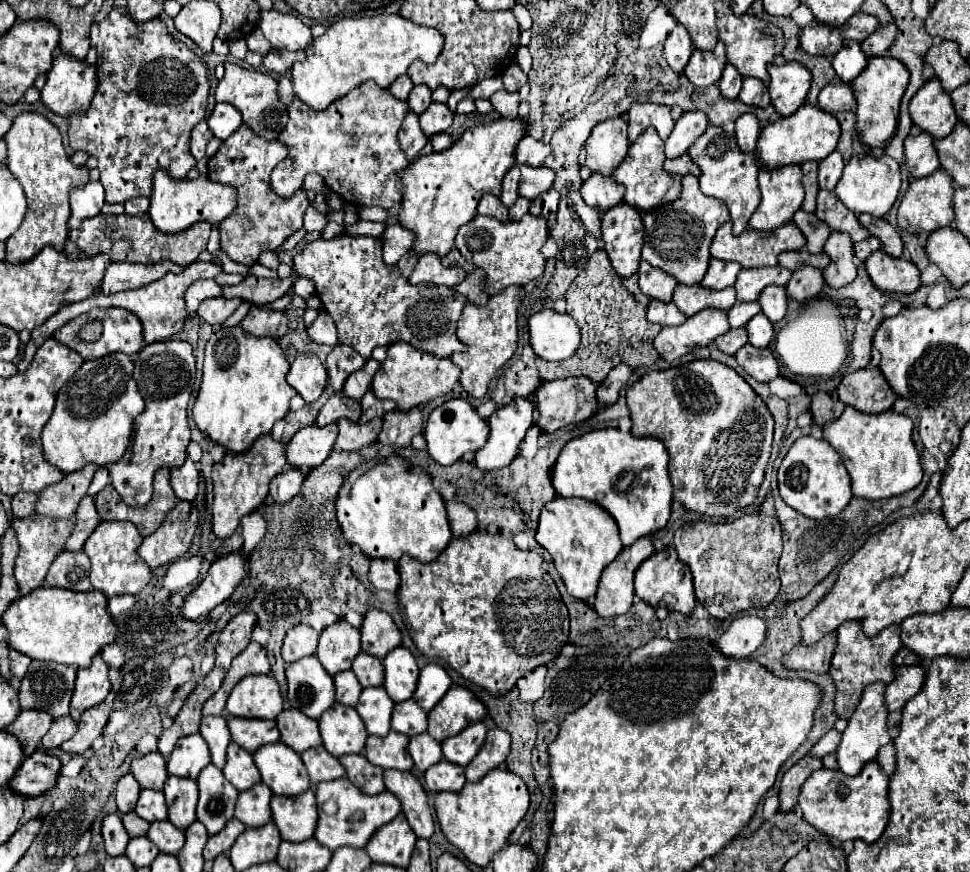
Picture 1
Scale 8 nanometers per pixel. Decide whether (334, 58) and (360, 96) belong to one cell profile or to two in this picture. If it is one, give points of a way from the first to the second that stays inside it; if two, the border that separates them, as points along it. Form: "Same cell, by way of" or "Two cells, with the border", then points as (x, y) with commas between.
Two cells, with the border (332, 103), (338, 101), (341, 97), (347, 95), (349, 91), (352, 91), (355, 87), (368, 80), (373, 80), (379, 87), (387, 89)

